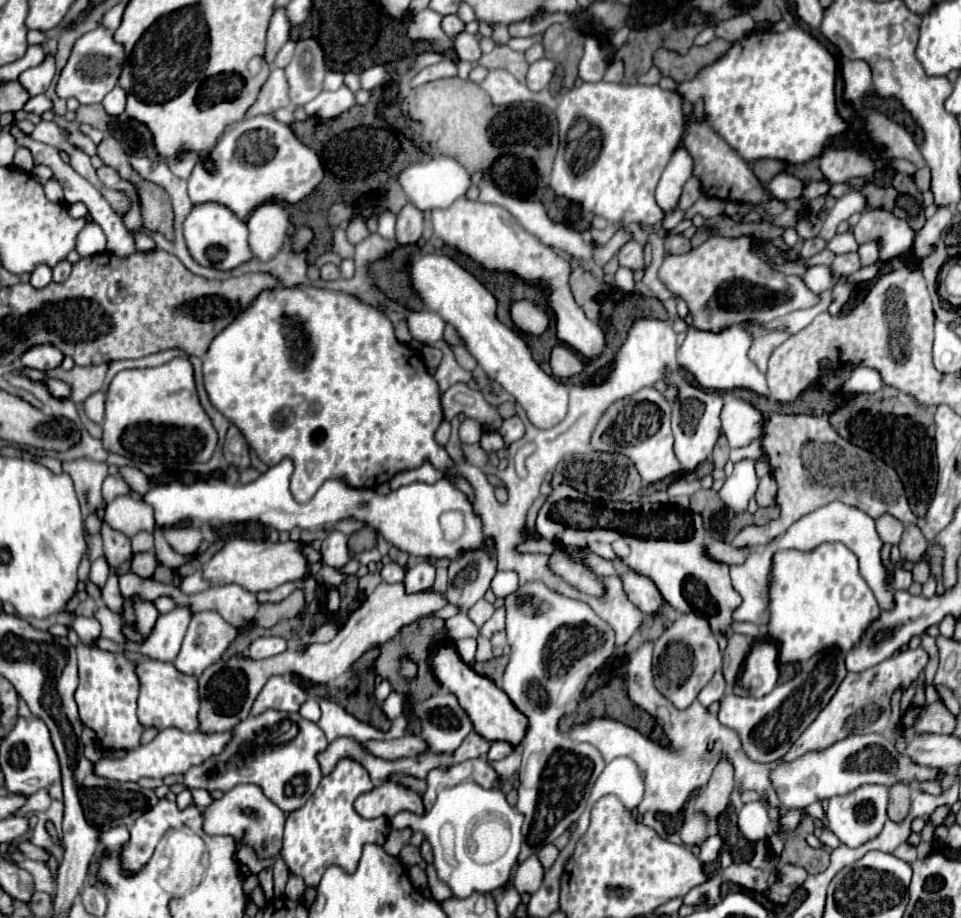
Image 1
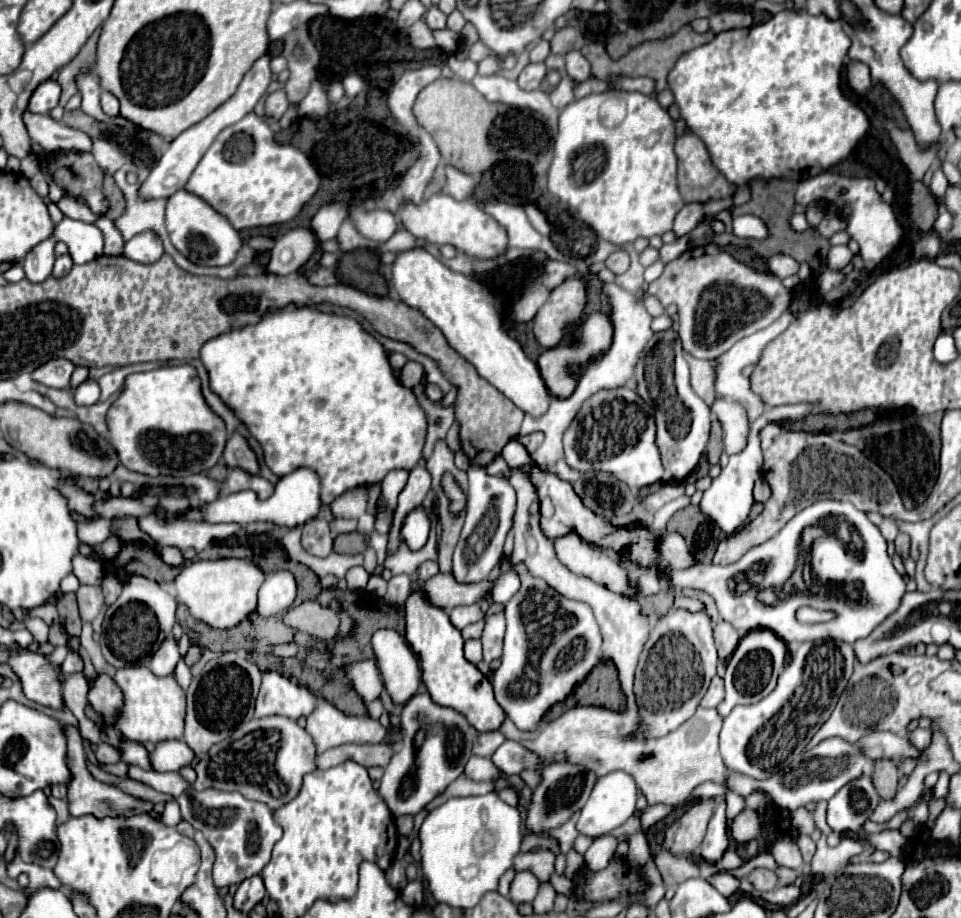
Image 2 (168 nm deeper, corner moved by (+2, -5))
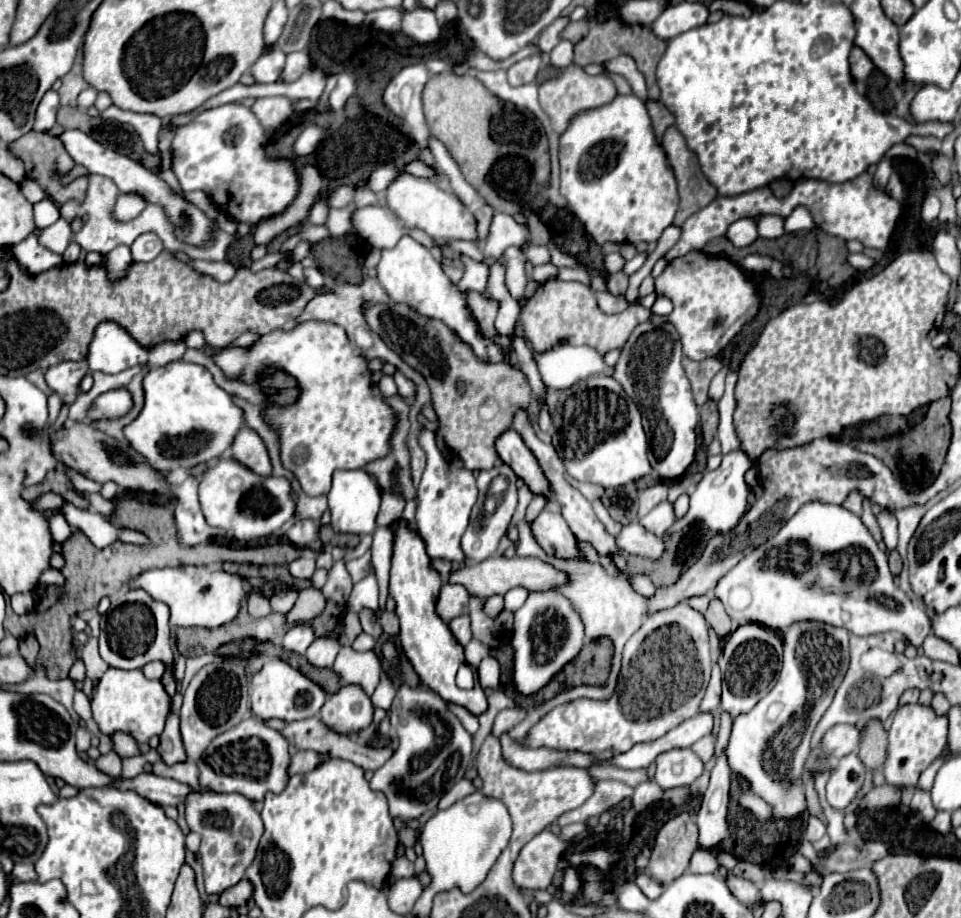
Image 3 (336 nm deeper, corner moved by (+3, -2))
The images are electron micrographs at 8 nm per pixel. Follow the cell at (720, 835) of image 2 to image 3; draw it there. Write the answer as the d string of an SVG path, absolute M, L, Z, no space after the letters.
M722 713L722 727L716 743L718 763L710 771L710 785L704 793L700 811L698 811L698 831L702 849L714 849L728 837L728 801L730 801L730 767L724 757L724 745L728 741L728 729L732 727L732 717Z

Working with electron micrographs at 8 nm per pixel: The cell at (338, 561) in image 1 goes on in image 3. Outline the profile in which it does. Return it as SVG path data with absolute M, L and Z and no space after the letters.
M302 519L290 527L286 537L298 547L312 547L318 541L320 527L312 519Z

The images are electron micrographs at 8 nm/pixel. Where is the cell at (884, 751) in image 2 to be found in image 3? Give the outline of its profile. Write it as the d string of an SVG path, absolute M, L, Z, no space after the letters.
M836 725L824 735L822 747L840 759L848 753L856 753L860 741L862 741L862 733L856 725Z

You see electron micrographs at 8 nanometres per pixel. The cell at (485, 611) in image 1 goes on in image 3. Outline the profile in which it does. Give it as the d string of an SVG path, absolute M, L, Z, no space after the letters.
M444 583L440 589L438 603L436 603L436 613L444 621L452 621L454 617L468 613L468 601L470 601L470 595L466 593L466 589L462 585Z

